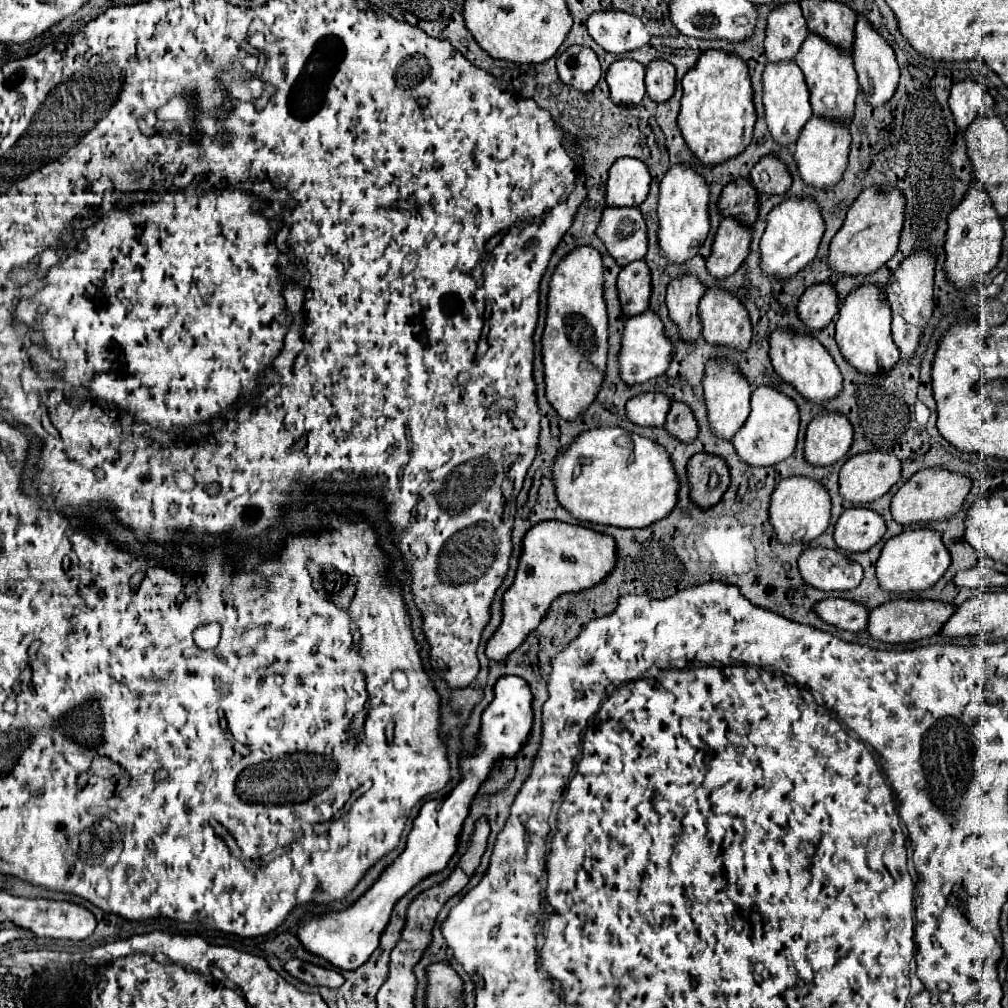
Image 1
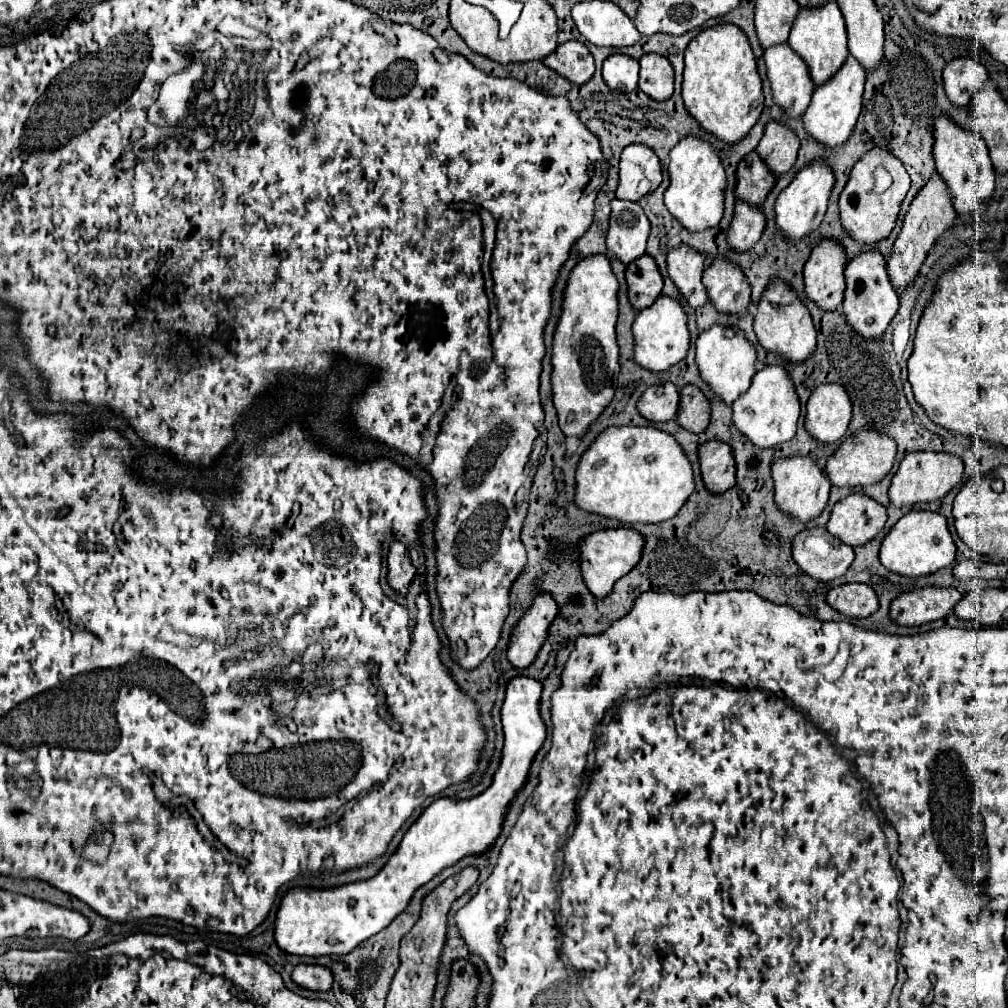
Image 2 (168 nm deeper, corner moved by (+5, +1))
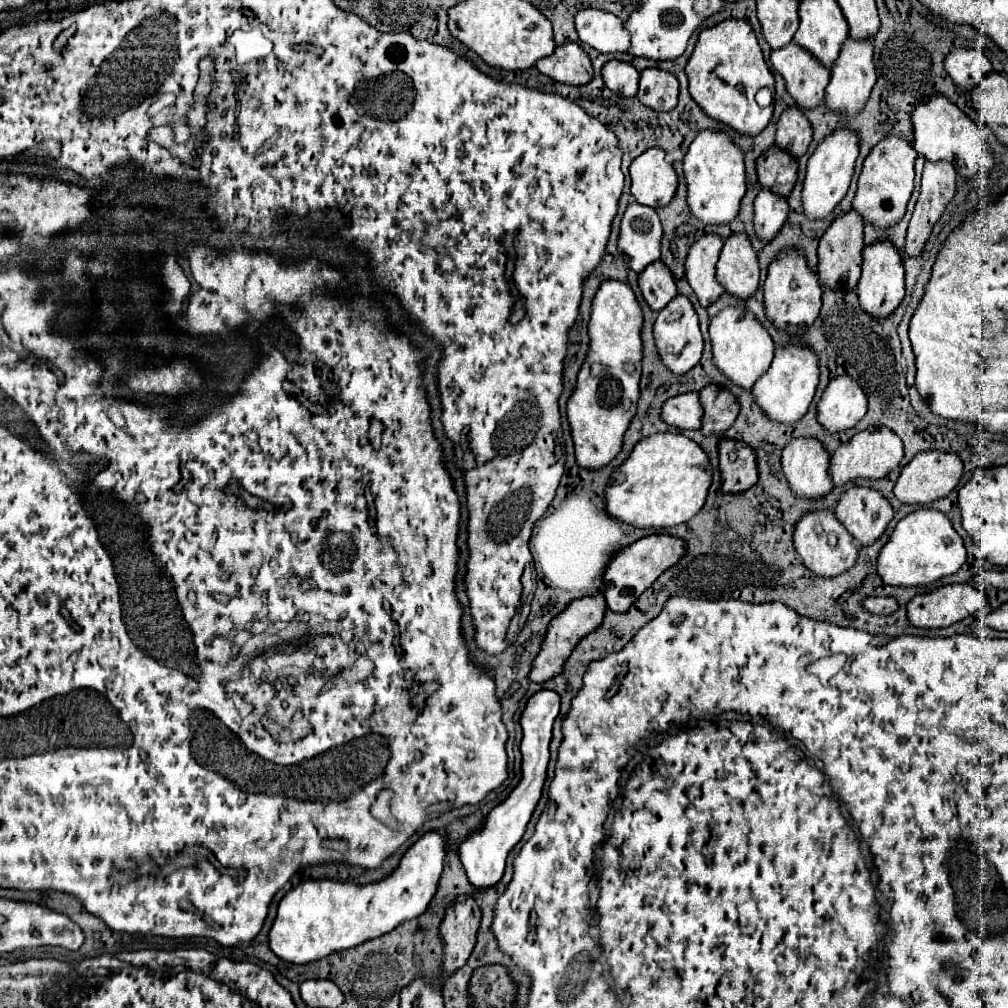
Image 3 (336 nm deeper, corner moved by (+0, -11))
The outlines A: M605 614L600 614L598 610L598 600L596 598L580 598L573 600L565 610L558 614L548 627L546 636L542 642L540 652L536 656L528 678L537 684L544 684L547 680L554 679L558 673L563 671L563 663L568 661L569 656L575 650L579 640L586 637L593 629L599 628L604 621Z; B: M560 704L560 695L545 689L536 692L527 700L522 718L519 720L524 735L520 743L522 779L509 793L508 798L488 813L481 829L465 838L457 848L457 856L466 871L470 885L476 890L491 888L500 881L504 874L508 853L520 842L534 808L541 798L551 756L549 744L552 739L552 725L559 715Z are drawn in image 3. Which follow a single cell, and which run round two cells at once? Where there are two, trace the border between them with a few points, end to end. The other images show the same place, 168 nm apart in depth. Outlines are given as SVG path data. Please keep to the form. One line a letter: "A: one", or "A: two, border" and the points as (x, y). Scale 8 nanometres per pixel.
A: one
B: one

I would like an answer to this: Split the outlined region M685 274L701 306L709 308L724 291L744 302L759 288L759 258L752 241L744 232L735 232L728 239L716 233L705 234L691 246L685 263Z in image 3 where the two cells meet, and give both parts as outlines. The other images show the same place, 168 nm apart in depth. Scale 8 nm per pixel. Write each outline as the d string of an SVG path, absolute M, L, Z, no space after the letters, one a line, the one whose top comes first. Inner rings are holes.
M744 232L725 239L716 264L716 279L725 291L744 302L759 288L759 258L752 241Z
M716 233L705 234L691 246L685 263L685 274L701 306L709 308L722 294L724 287L716 279L716 264L725 239Z

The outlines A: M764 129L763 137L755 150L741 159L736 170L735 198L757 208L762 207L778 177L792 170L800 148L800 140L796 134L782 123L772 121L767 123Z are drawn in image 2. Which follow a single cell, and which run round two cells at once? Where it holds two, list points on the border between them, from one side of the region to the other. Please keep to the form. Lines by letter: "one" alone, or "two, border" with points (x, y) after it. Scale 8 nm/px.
A: two, border (754, 151), (766, 167), (777, 177)

